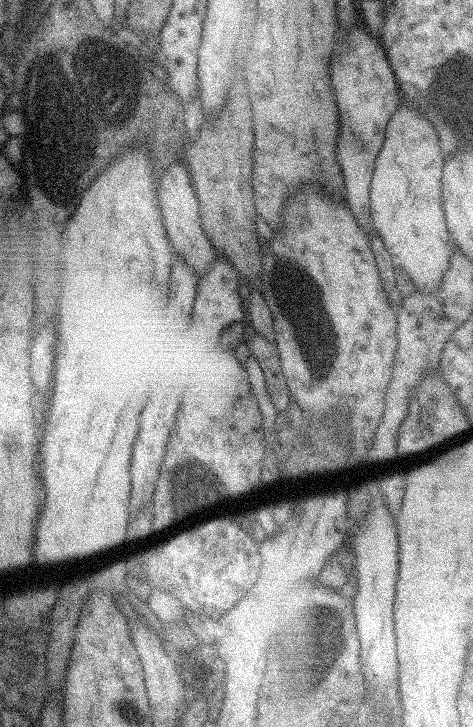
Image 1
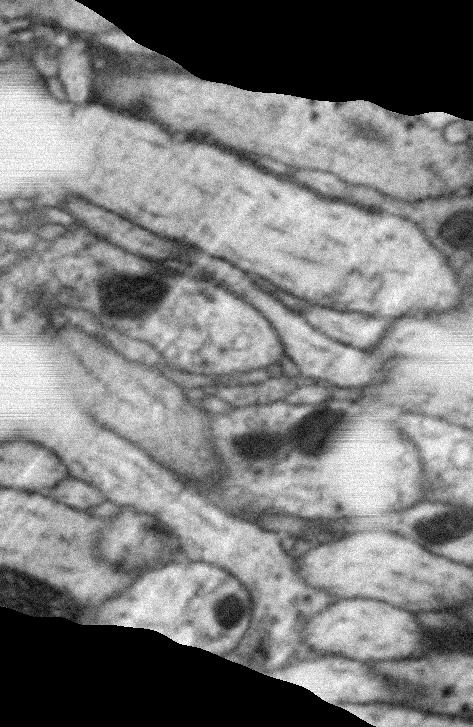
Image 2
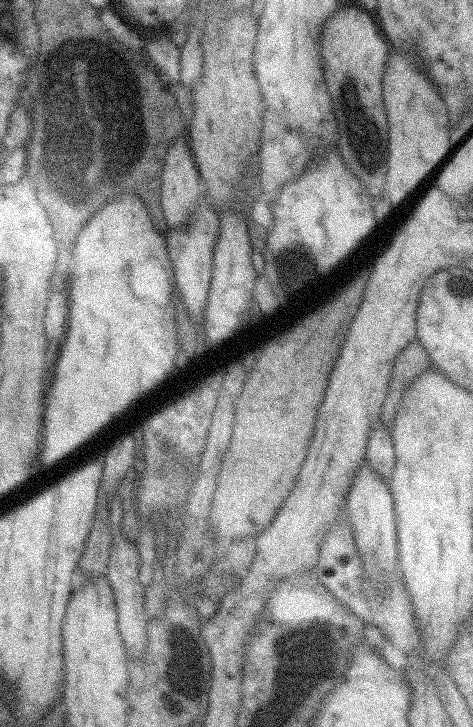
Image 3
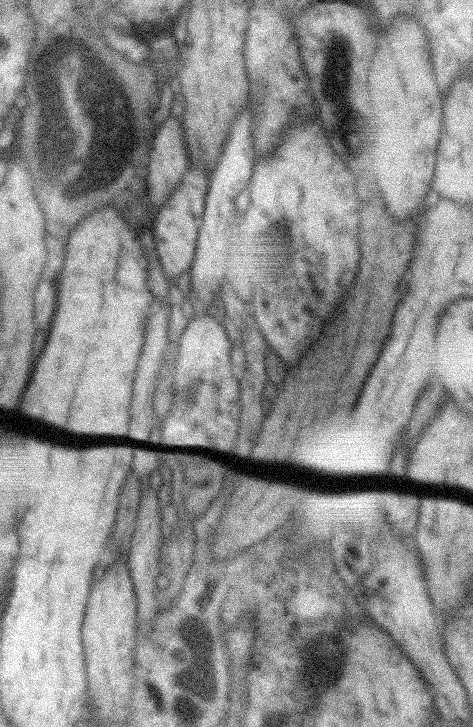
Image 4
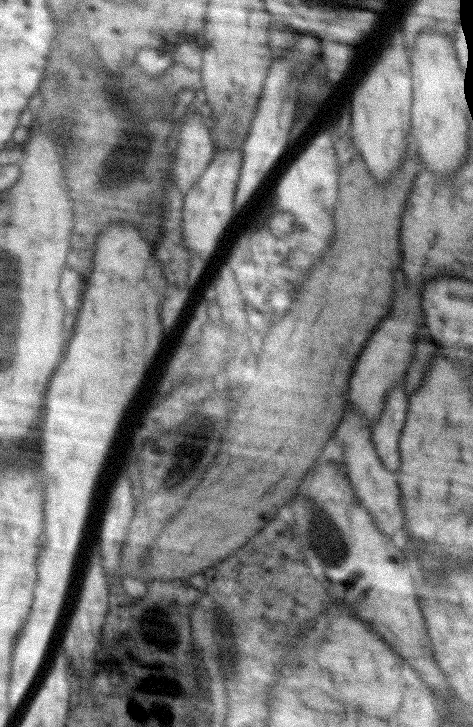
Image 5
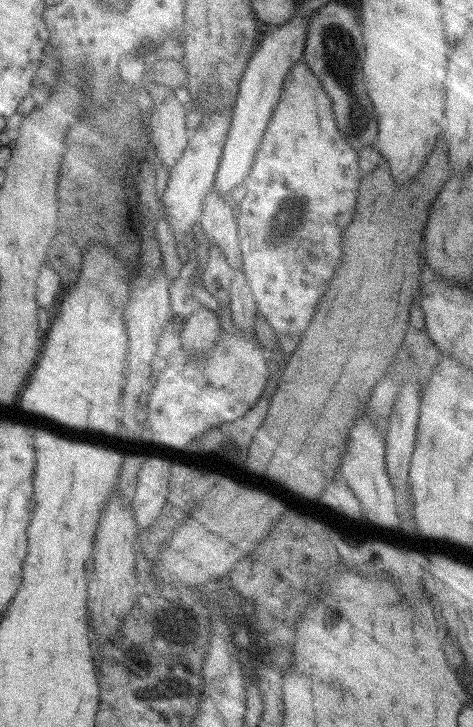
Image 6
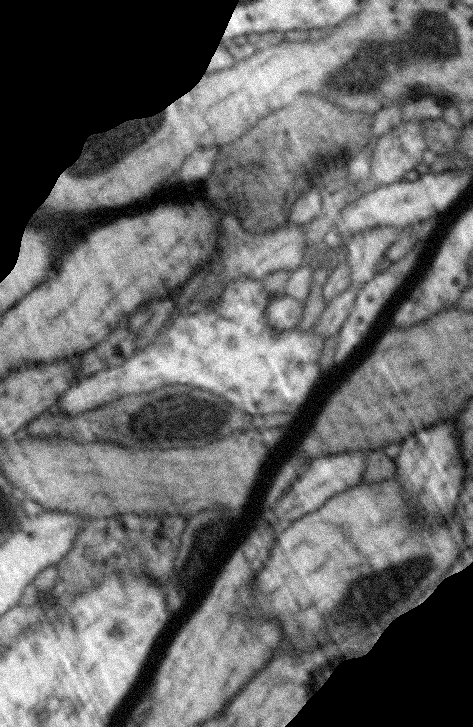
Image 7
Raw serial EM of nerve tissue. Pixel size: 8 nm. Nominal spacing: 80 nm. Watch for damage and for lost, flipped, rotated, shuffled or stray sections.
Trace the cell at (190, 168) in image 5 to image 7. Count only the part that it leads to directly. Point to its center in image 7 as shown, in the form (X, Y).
(399, 149)

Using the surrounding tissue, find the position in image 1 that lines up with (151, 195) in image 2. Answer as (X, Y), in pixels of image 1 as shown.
(99, 508)

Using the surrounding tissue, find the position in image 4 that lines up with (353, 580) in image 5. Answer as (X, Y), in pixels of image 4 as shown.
(371, 570)

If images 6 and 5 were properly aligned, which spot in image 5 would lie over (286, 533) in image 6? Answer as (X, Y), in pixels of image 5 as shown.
(258, 548)

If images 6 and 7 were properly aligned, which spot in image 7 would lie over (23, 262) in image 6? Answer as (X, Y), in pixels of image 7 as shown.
(188, 134)

